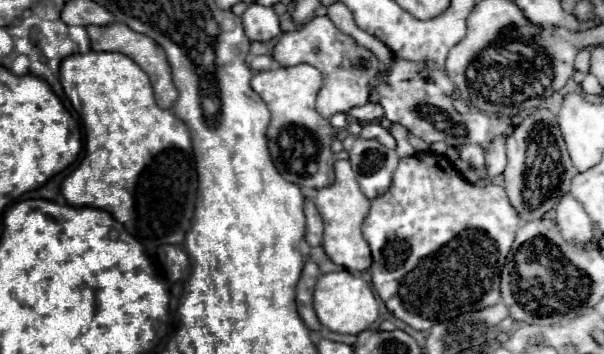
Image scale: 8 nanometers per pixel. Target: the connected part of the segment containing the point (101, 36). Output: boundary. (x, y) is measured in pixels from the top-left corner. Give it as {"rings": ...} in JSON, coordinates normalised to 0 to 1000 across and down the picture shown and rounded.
{"rings":[[[185,62],[179,73],[146,73],[146,96],[149,96],[149,124],[152,124],[152,141],[159,147],[202,147],[209,158],[215,158],[242,209],[245,220],[252,226],[255,237],[255,271],[258,271],[258,294],[272,311],[281,311],[285,294],[291,288],[295,277],[295,254],[285,232],[285,203],[281,203],[281,181],[272,158],[272,141],[248,107],[248,102],[238,102],[238,96],[228,96],[222,90],[219,79],[212,79],[209,68],[202,62]]]}

